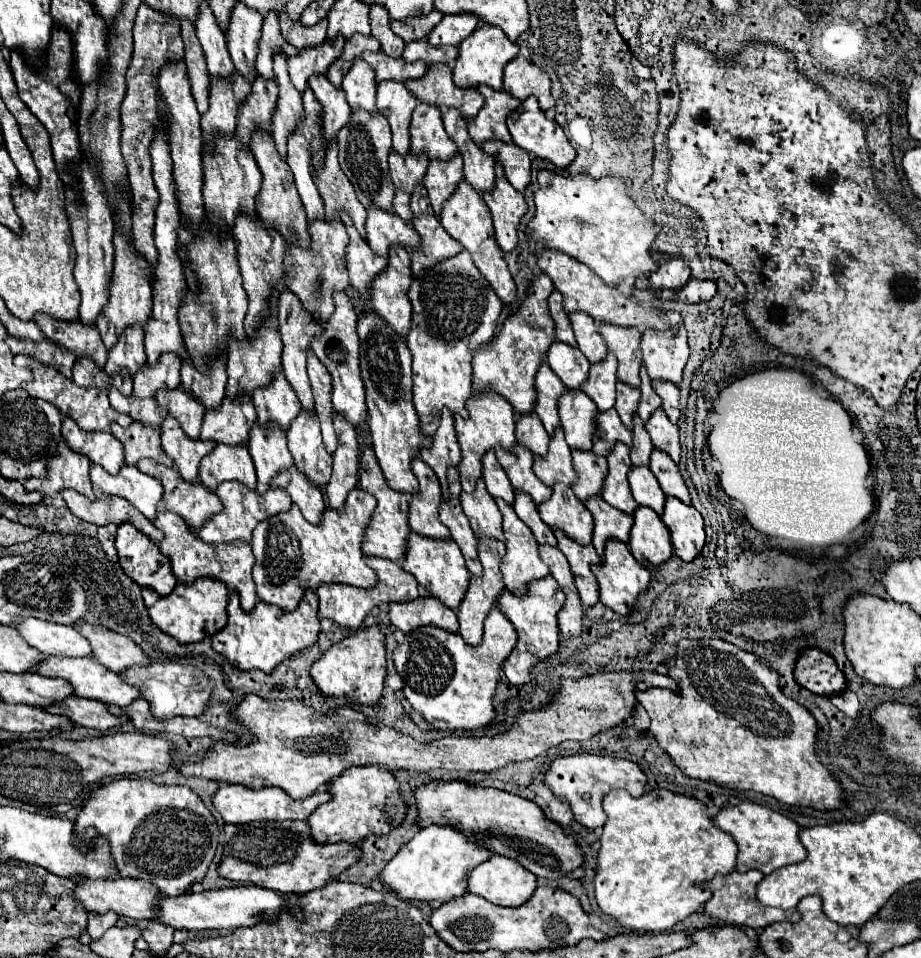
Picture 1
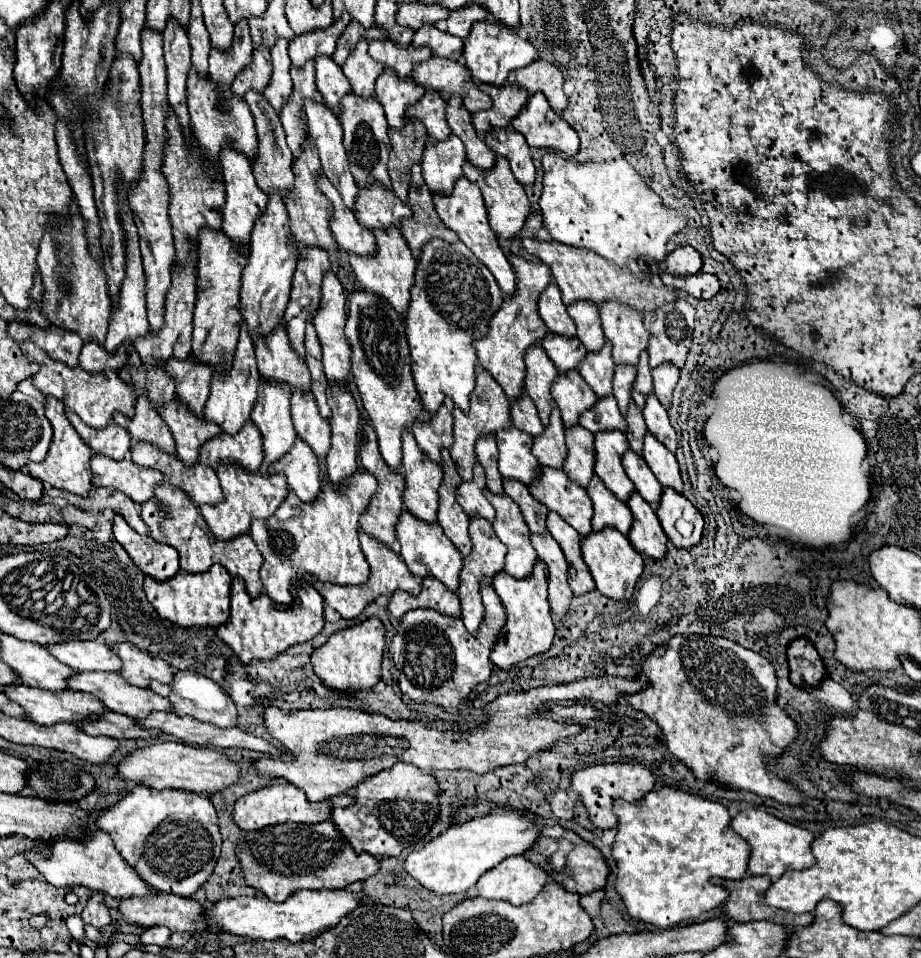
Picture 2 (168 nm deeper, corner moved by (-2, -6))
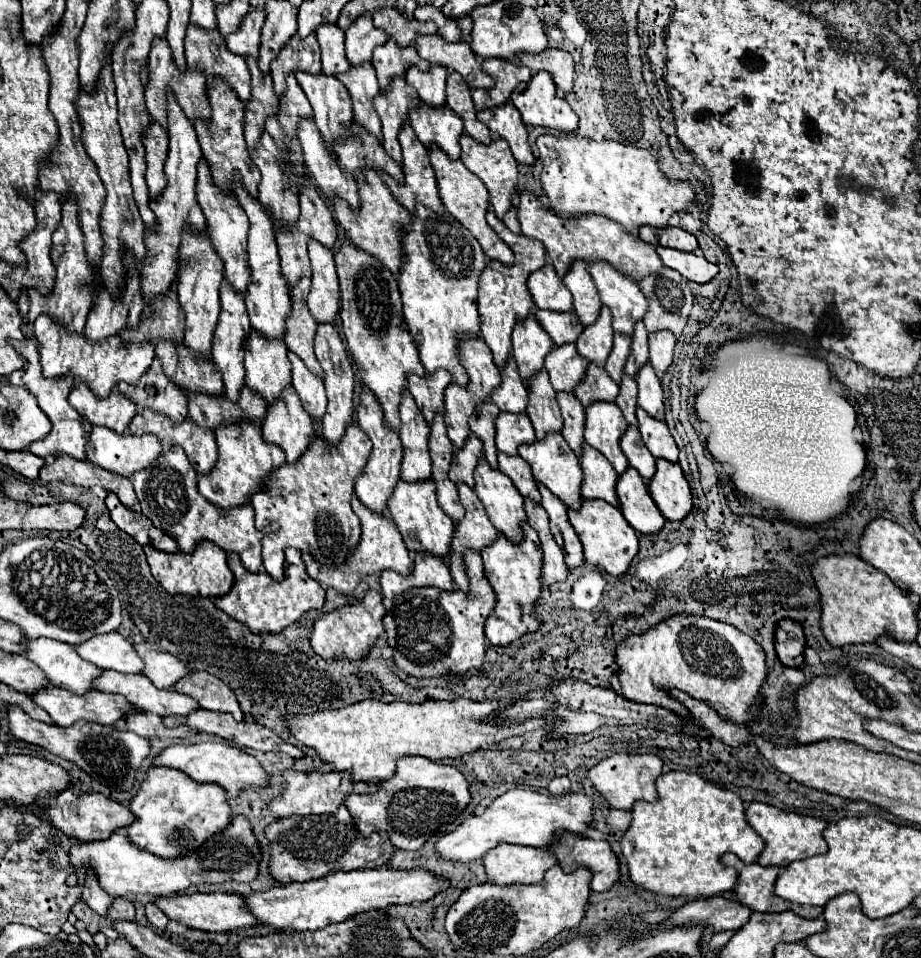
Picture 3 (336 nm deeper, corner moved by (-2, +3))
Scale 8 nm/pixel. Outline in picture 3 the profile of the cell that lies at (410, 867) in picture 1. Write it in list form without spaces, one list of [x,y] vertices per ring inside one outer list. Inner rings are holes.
[[[514,789],[494,799],[490,807],[486,807],[484,815],[470,815],[454,831],[442,835],[436,843],[436,853],[444,861],[466,865],[470,861],[482,859],[490,849],[502,843],[548,847],[554,841],[552,835],[560,829],[584,835],[586,827],[592,821],[592,805],[594,801],[590,797],[578,795],[578,793],[552,797],[552,795],[542,795],[536,791]]]

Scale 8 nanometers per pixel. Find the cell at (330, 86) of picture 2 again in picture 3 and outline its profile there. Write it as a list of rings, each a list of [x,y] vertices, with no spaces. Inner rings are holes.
[[[322,25],[316,31],[318,45],[322,49],[322,73],[338,75],[350,69],[350,63],[344,53],[344,33],[336,25]]]

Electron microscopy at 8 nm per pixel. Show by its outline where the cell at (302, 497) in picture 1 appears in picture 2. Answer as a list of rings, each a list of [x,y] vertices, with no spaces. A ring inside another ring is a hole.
[[[296,436],[296,442],[290,448],[290,452],[286,452],[286,456],[276,464],[284,464],[286,482],[302,502],[312,502],[318,496],[320,492],[318,458],[300,436]]]

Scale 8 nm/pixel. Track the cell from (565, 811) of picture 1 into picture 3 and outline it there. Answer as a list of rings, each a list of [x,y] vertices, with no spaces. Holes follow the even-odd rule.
[[[556,777],[556,779],[552,779],[550,785],[548,785],[548,793],[550,795],[566,795],[566,793],[570,793],[570,781],[568,781],[568,777]]]

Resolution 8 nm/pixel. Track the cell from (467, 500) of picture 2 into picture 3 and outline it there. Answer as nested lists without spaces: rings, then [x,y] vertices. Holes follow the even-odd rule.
[[[470,435],[466,445],[454,453],[454,461],[450,467],[450,479],[454,483],[462,481],[468,487],[474,487],[474,469],[482,457],[482,441],[476,435]]]

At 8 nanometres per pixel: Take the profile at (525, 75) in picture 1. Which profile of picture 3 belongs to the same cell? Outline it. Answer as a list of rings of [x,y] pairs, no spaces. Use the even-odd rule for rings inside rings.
[[[546,49],[538,55],[518,53],[510,61],[518,67],[528,67],[532,73],[538,73],[538,71],[550,73],[558,91],[564,95],[572,91],[572,75],[574,75],[572,55],[562,49]]]

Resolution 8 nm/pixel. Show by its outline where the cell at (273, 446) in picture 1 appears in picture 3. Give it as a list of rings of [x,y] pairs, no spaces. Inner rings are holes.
[[[252,331],[244,349],[246,387],[258,393],[268,405],[274,405],[282,397],[282,391],[292,385],[286,345],[262,339],[262,335],[254,335]]]

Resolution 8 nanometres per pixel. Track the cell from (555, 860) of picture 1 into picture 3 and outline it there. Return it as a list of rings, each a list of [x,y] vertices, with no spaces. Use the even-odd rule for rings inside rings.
[[[574,835],[572,851],[580,867],[592,873],[592,891],[608,891],[618,881],[618,857],[610,849],[608,841],[594,841],[588,837]]]

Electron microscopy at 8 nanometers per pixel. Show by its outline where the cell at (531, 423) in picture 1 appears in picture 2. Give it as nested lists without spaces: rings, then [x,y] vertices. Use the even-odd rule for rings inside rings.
[[[522,392],[516,400],[512,400],[510,416],[512,416],[512,424],[522,432],[538,436],[544,430],[540,418],[538,418],[538,412],[536,412],[536,406],[526,392]]]

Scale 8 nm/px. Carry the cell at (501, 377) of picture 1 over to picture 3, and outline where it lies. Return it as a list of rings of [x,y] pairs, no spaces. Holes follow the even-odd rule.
[[[488,211],[486,219],[488,219],[488,225],[498,233],[498,237],[504,239],[504,243],[512,249],[512,253],[516,257],[512,267],[506,267],[506,265],[502,265],[498,261],[490,261],[490,265],[484,269],[484,273],[480,277],[480,287],[478,287],[480,337],[490,347],[496,367],[504,369],[504,365],[506,365],[510,353],[512,353],[512,339],[510,339],[510,335],[514,331],[514,325],[518,325],[522,319],[526,319],[532,313],[536,313],[532,295],[528,291],[528,277],[530,277],[532,271],[542,269],[542,265],[546,263],[546,251],[544,251],[540,241],[528,239],[524,235],[514,235],[492,211]]]

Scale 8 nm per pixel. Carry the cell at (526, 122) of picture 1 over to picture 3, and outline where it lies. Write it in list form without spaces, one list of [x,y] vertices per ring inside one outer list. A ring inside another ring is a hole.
[[[544,71],[536,73],[526,89],[520,85],[512,93],[512,103],[526,125],[548,127],[560,133],[572,133],[578,127],[578,115],[556,95],[556,85]]]

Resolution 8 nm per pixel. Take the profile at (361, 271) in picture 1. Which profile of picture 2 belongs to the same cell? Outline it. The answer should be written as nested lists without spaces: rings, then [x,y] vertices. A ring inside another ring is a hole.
[[[324,172],[316,176],[316,186],[332,204],[334,212],[330,218],[330,230],[336,242],[344,248],[344,252],[354,252],[358,256],[374,256],[374,234],[358,224],[354,212],[344,204],[340,192],[330,184]]]

